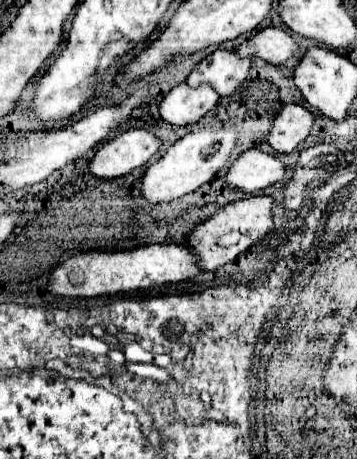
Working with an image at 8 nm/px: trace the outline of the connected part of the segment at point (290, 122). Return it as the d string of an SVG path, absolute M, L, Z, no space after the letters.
M283 105L275 119L273 129L269 131L267 143L277 153L291 153L299 143L305 141L305 137L311 131L313 115L301 107L301 105Z

